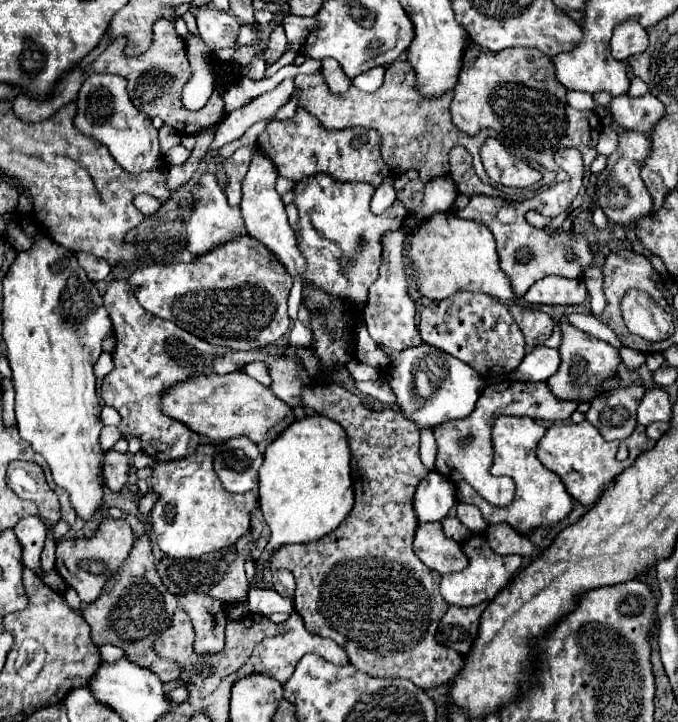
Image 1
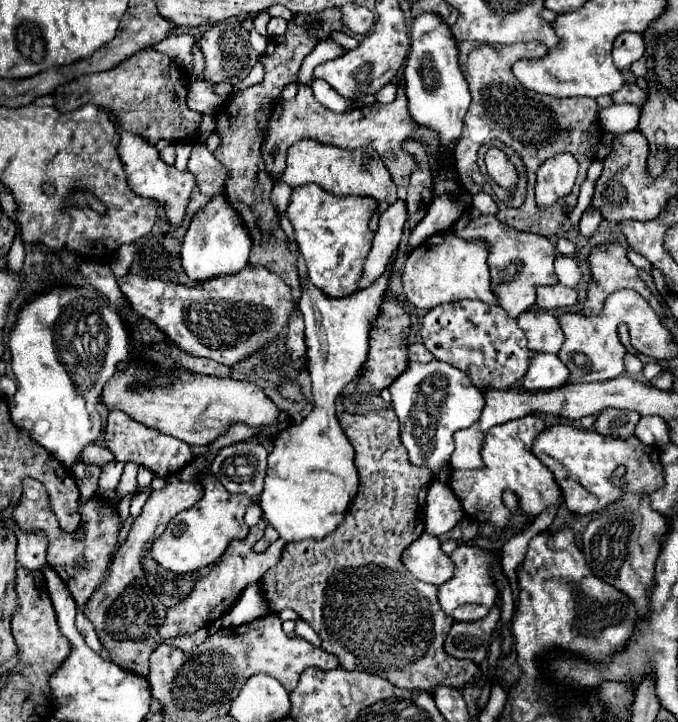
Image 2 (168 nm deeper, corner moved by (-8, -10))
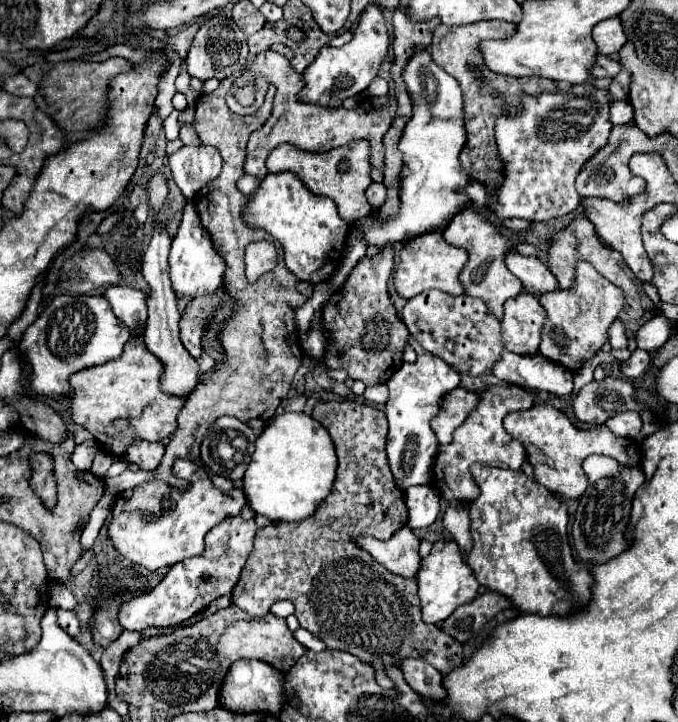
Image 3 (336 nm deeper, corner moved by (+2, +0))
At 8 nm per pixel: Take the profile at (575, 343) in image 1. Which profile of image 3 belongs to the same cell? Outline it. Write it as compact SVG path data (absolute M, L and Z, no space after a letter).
M578 262L576 266L576 284L570 290L554 290L550 294L540 296L540 304L546 310L546 324L542 330L542 344L540 354L548 360L576 372L582 368L586 360L590 360L604 342L608 342L608 328L616 320L618 312L626 306L624 292L606 282L590 264Z

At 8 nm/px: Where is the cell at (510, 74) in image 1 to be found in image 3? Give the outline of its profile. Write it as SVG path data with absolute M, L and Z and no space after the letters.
M482 20L470 26L458 26L448 28L444 38L438 44L438 50L432 52L434 60L458 80L464 96L464 128L466 128L466 146L460 152L460 162L464 166L464 172L482 184L486 184L492 178L494 172L494 158L498 154L496 138L494 138L494 126L498 116L508 114L514 116L516 110L520 110L524 96L538 98L544 92L558 92L558 86L548 78L512 78L494 74L482 60L482 52L478 50L482 40L488 38L510 38L516 32L516 24L510 22L498 22L498 20Z

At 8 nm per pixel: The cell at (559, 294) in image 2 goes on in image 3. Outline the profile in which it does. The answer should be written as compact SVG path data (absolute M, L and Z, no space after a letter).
M510 254L506 258L508 270L524 284L524 290L534 296L542 296L546 292L554 292L558 288L558 282L554 274L548 270L548 266L542 264L542 260L534 256L522 256L522 254Z

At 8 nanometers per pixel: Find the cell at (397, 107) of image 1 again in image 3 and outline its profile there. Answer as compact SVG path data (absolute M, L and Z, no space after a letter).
M266 50L262 54L258 54L256 62L252 64L250 70L256 78L266 78L270 84L276 86L276 98L274 98L274 106L272 106L272 114L270 118L264 122L264 126L256 132L250 134L248 140L248 154L246 154L246 174L264 178L268 174L266 168L266 158L268 154L282 142L294 144L302 150L310 150L310 152L322 152L322 150L330 150L330 148L338 148L344 146L356 138L364 138L372 144L372 156L370 162L374 168L384 170L384 158L382 158L382 136L386 134L386 130L390 128L394 116L396 116L396 100L392 96L380 96L380 98L366 98L362 100L354 110L346 110L346 108L328 108L328 106L318 106L318 104L310 104L310 102L302 102L298 98L298 94L304 88L304 80L302 74L294 72L290 62L272 52Z

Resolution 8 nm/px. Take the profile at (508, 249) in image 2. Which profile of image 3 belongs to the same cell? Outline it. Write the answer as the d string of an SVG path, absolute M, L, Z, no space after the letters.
M464 208L462 212L458 212L452 218L448 228L444 230L444 238L446 238L446 242L450 242L454 246L466 248L470 254L470 260L460 274L462 284L466 286L466 294L482 298L490 306L494 316L502 318L502 304L508 298L518 296L522 290L522 284L518 282L518 278L514 278L514 274L510 274L510 270L504 264L506 256L510 252L514 252L516 246L500 232L500 226L492 224L484 214L480 214L472 208Z

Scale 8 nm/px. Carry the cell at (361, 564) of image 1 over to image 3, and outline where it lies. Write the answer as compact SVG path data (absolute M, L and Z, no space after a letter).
M330 402L316 404L312 416L330 432L336 446L338 472L334 490L330 492L330 498L318 506L318 514L314 514L314 518L306 518L306 522L270 522L266 528L258 530L254 552L250 554L240 580L234 586L232 602L250 616L262 616L268 614L274 602L290 600L296 606L294 614L300 626L320 638L330 650L344 650L366 664L380 662L384 666L398 666L408 658L424 658L436 670L448 674L464 664L462 646L450 636L442 634L440 626L426 624L422 620L418 582L414 578L392 574L382 564L374 562L374 558L354 542L354 538L360 534L388 540L408 522L406 496L394 482L386 456L388 422L384 412L364 402Z

